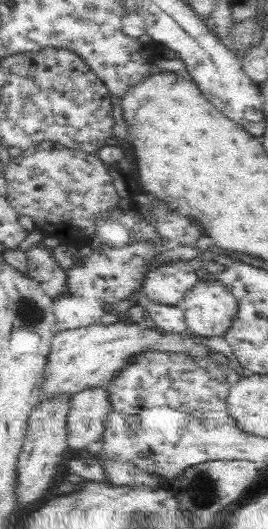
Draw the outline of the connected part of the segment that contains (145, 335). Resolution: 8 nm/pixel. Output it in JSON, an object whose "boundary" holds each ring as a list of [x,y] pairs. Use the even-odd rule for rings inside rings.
{"boundary":[[[121,322],[113,325],[95,324],[58,332],[52,339],[50,348],[41,387],[43,398],[52,398],[57,394],[73,395],[81,390],[106,387],[115,377],[115,373],[125,369],[135,355],[147,351],[182,353],[191,357],[205,358],[209,358],[211,351],[205,344],[201,345],[198,339],[187,338],[181,333],[169,333],[159,328],[143,329],[137,323],[126,325]]]}

